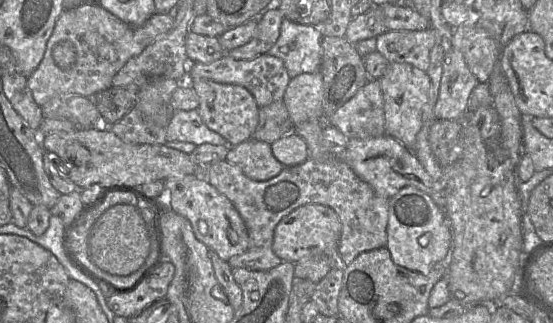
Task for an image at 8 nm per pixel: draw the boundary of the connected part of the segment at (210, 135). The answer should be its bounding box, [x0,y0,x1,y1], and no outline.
[166,109,228,146]

